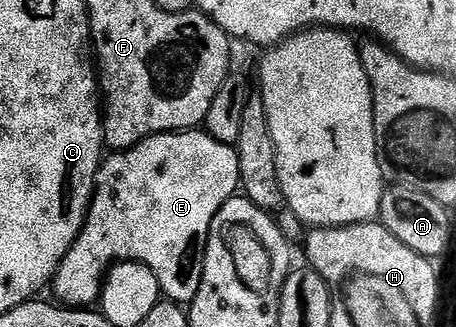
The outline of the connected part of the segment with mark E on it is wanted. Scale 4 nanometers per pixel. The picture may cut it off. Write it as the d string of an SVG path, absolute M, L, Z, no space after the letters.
M194 129L152 135L127 151L110 156L97 170L97 185L83 229L53 277L51 291L57 294L56 302L70 309L92 308L100 300L101 285L114 263L146 263L155 273L166 300L178 305L192 303L195 293L199 293L201 260L205 258L211 221L241 186L236 146L215 141L204 129Z

